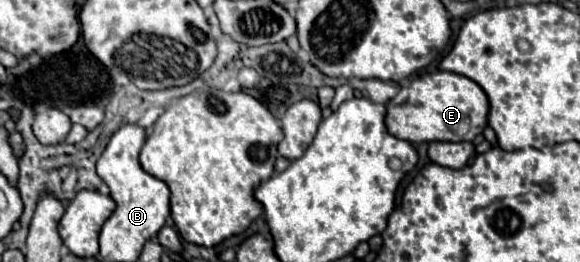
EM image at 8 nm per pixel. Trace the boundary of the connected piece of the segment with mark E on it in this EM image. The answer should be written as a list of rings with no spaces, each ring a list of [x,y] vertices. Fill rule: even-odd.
[[[433,71],[399,89],[399,93],[387,103],[385,127],[393,137],[411,143],[473,141],[487,125],[487,113],[487,95],[475,81],[451,71]],[[409,89],[413,91],[413,97],[409,97]]]

